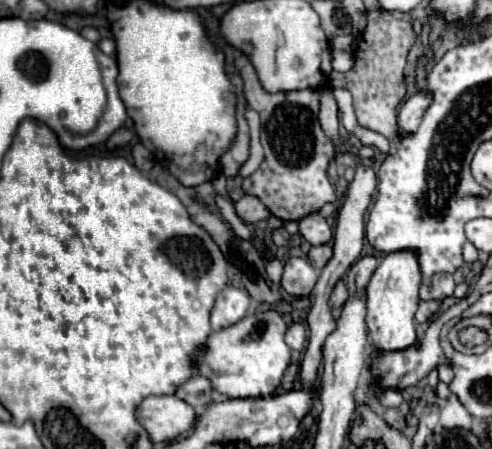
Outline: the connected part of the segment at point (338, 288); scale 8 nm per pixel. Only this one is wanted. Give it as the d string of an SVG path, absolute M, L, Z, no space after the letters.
M337 281L337 285L333 287L333 293L329 297L329 305L331 307L341 307L349 297L349 291L347 291L347 285L343 281Z

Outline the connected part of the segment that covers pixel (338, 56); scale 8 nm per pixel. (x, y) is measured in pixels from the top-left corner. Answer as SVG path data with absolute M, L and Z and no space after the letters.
M333 51L333 69L335 71L349 71L353 67L353 55L347 51Z

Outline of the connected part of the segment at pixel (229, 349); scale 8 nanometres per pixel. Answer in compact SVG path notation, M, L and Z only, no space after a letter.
M269 309L261 319L241 319L239 323L211 333L207 353L197 351L195 367L201 375L211 379L215 391L227 397L267 397L277 391L285 371L291 365L291 349L285 343L287 325L279 311Z

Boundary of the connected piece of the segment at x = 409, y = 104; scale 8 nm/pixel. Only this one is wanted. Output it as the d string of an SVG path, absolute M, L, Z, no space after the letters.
M425 89L411 95L403 103L403 107L399 109L399 127L403 127L405 133L415 133L421 119L423 119L423 113L431 105L431 101L433 101L433 95L429 91L425 91Z

